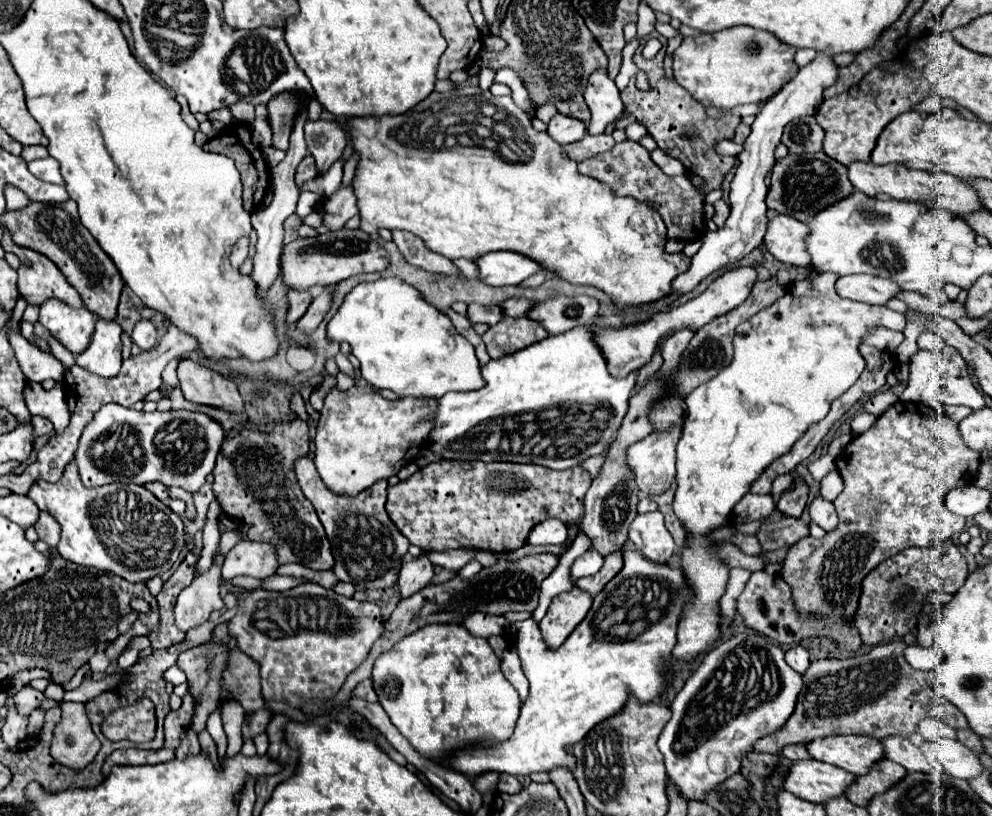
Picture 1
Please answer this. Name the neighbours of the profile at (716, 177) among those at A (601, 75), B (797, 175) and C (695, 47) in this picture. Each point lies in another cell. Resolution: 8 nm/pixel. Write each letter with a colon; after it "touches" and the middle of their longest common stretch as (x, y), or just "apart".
A: touches (622, 102)
B: apart
C: touches (689, 93)

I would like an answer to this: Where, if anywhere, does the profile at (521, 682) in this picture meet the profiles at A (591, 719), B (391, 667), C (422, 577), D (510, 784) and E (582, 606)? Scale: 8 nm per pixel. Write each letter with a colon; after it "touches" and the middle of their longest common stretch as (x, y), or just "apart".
A: touches (522, 670)
B: touches (509, 681)
C: apart
D: apart
E: apart

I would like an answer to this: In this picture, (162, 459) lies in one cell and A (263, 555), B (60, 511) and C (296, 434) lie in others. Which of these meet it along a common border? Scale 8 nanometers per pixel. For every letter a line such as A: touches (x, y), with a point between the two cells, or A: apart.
A: apart
B: touches (83, 482)
C: touches (217, 455)

